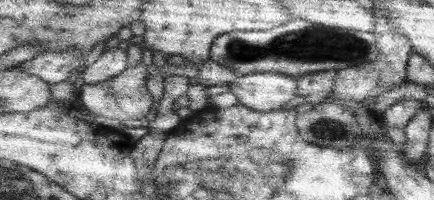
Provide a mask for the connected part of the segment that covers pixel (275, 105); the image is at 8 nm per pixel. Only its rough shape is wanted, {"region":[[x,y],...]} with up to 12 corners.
{"region":[[253,73],[231,83],[241,105],[283,111],[299,79]]}

